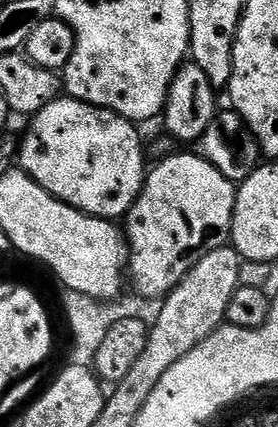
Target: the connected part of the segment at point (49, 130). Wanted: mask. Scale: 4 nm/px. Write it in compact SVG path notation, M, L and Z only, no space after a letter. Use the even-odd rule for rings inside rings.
M80 97L51 101L37 115L28 120L29 128L21 139L20 170L25 171L51 197L79 209L85 215L94 215L110 221L124 220L131 205L139 197L145 183L145 147L136 126L122 115L85 103Z

